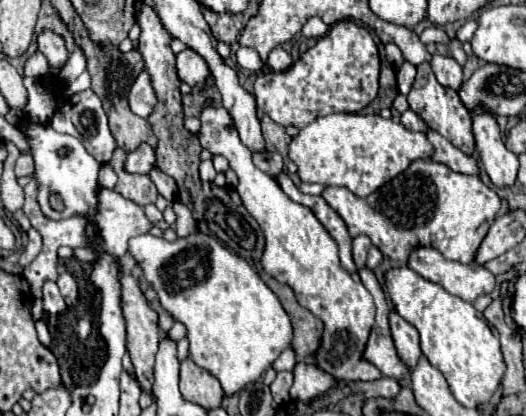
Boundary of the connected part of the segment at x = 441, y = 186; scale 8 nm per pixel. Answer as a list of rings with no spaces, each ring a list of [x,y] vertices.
[[[414,160],[406,172],[366,198],[332,186],[324,188],[320,196],[340,214],[352,238],[366,234],[384,256],[398,264],[406,264],[410,248],[418,244],[438,248],[448,260],[470,264],[500,210],[500,196],[478,176],[452,172],[434,160]]]

